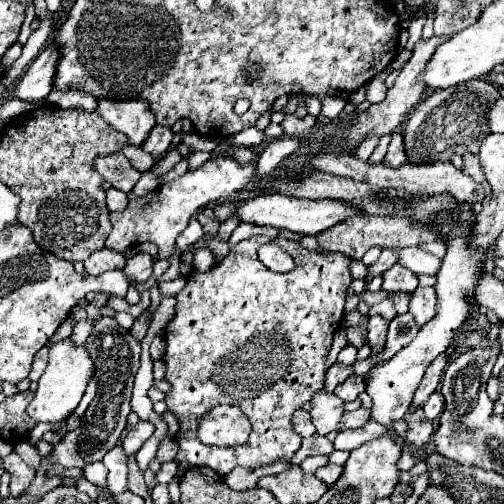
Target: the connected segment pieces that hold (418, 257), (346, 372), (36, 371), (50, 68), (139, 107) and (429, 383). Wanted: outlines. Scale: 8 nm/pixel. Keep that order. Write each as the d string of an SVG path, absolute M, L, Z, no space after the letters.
M400 248L400 250L396 250L396 254L398 254L398 262L404 268L412 270L414 274L430 274L430 276L434 276L438 272L440 264L442 264L440 258L436 258L432 254L426 254L420 248Z
M332 364L330 368L328 368L328 372L326 372L326 384L324 384L324 390L330 394L330 392L334 392L334 388L340 384L340 382L344 382L344 378L348 378L352 374L352 368L350 366L342 366L342 364Z
M44 346L44 348L36 354L34 364L32 364L32 372L30 372L30 376L28 376L30 382L38 382L38 378L42 376L42 372L44 372L44 368L46 368L46 358L48 358L48 346Z
M52 46L44 48L38 54L38 58L26 68L24 76L20 76L18 82L14 84L12 98L24 100L24 102L44 100L52 90L56 62L58 62L58 50Z
M98 100L96 110L112 128L128 136L130 144L142 146L144 138L148 138L150 130L154 128L156 120L154 114L148 110L148 102L140 100L128 100L128 102L116 102L116 100Z
M440 354L440 356L428 366L428 370L426 370L426 374L424 374L424 378L422 378L416 394L414 394L412 406L420 406L420 408L422 408L424 402L428 400L428 396L430 396L432 392L436 392L446 364L448 364L448 356L446 356L446 354Z

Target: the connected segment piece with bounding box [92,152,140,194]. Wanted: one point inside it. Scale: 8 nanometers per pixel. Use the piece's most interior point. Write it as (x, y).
(114, 168)

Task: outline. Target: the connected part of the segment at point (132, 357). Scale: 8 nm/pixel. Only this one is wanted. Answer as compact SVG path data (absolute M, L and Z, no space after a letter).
M98 318L92 322L92 334L88 336L88 354L94 362L94 378L98 382L98 392L84 412L84 422L66 434L60 444L54 446L52 460L62 464L64 468L84 468L90 462L102 460L102 456L114 448L120 438L120 432L126 428L126 418L130 410L130 396L136 370L140 366L140 342L132 338L132 334L124 328L114 328L110 334L110 342L106 342L106 318Z

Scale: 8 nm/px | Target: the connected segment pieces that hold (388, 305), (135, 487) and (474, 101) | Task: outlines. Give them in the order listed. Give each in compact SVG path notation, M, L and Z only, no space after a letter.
M384 298L384 300L380 300L378 304L374 304L372 308L370 308L370 312L368 312L370 316L382 316L384 320L392 320L394 316L396 316L396 310L394 310L394 302L390 300L390 298Z
M134 456L128 458L128 468L130 468L130 474L128 474L128 490L142 496L142 498L148 498L148 486L144 484L144 478L142 478L142 472L138 470L136 462L134 462Z
M476 78L472 82L462 82L452 90L434 90L428 94L412 108L406 122L400 126L406 162L450 162L452 156L464 156L468 148L472 154L478 154L480 144L490 134L486 118L488 106L500 98L500 90L500 86Z

